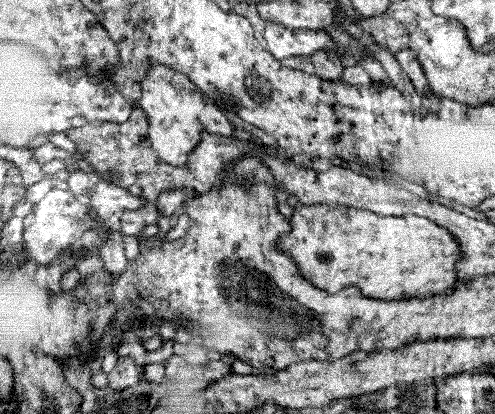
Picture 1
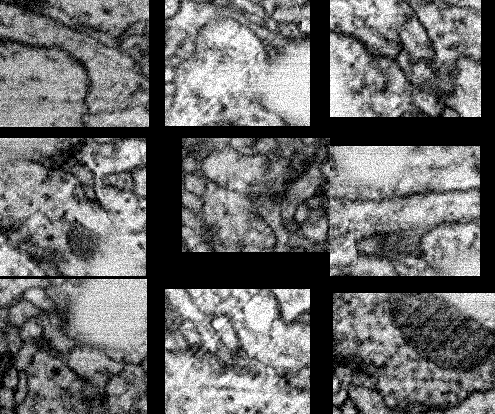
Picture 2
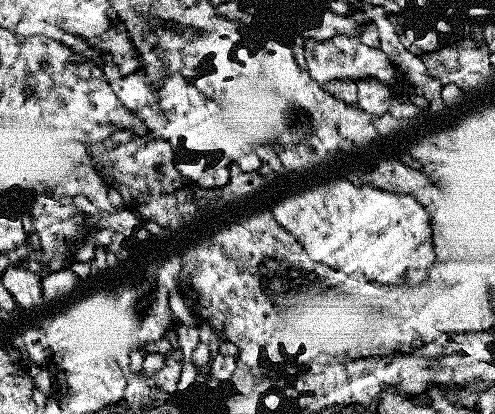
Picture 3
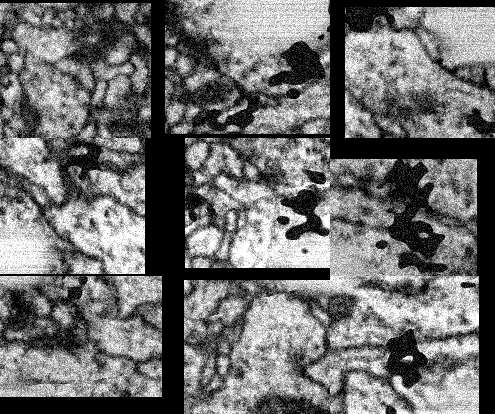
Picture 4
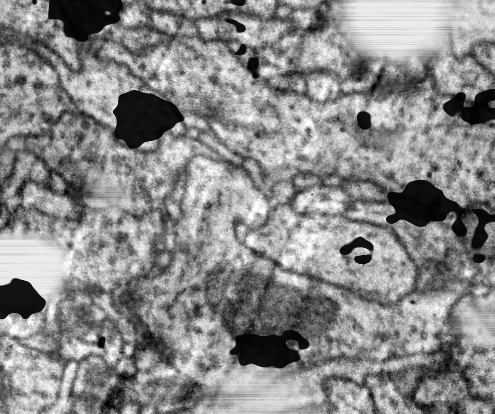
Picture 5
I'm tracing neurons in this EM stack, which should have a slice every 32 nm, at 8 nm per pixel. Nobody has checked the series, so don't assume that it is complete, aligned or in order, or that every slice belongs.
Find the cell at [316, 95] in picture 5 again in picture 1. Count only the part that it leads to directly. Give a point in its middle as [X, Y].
[329, 68]

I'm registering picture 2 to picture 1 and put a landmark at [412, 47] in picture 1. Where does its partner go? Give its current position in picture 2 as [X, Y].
[226, 315]

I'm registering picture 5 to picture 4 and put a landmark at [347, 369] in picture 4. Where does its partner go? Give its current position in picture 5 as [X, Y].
[333, 379]

